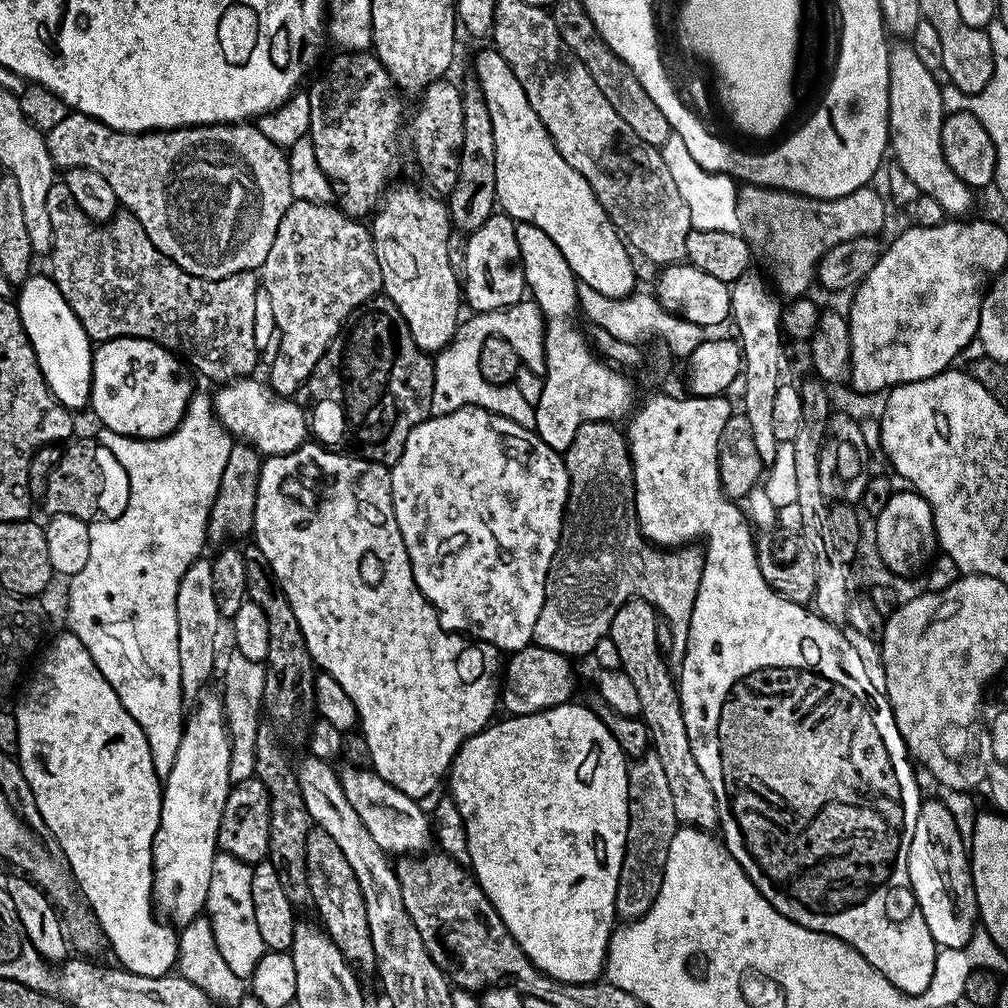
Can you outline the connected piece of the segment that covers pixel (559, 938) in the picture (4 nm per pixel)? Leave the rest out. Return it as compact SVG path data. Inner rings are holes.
M569 702L567 704L559 704L553 708L547 708L541 712L534 714L526 714L525 716L509 715L508 720L497 719L495 722L489 723L488 727L483 728L480 732L475 732L461 748L456 751L456 757L452 759L452 766L446 773L446 788L450 791L450 798L458 806L458 810L462 814L462 822L466 826L466 838L468 839L468 858L470 861L470 871L475 876L476 881L480 884L480 889L486 894L486 898L494 906L494 910L498 910L498 914L502 918L502 922L510 930L510 934L518 942L518 946L530 958L530 962L534 962L534 966L538 966L538 970L542 970L550 978L554 978L563 984L595 984L601 979L604 972L604 961L608 959L608 939L612 937L614 925L617 923L618 917L615 908L615 892L618 890L619 871L622 870L624 847L627 838L627 822L628 822L628 796L627 782L629 761L626 759L623 750L618 746L618 742L614 738L614 734L610 734L610 730L606 730L606 726L600 719L592 713L591 707L584 708L577 702Z

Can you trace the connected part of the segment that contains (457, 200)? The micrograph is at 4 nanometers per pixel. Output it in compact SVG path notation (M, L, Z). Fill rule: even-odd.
M468 74L459 85L462 98L462 150L458 162L458 182L447 193L446 203L451 223L461 232L471 234L497 211L496 199L496 147L494 146L494 122L490 122L490 110L486 110L484 95L478 78Z

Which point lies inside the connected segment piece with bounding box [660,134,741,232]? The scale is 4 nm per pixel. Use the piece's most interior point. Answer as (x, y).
(711, 196)

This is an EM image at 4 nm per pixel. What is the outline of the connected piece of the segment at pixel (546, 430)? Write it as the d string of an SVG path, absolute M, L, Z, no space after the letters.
M517 223L516 237L518 250L524 267L524 283L531 299L535 300L544 315L544 355L542 363L548 367L548 372L543 373L544 385L536 409L535 433L546 446L555 452L563 454L570 446L572 436L582 426L591 420L606 420L620 422L620 419L632 408L632 384L627 380L623 371L617 370L612 364L605 362L594 351L589 337L576 325L578 319L576 275L570 270L566 258L562 258L562 250L554 246L550 234L546 230L538 230L533 224Z

